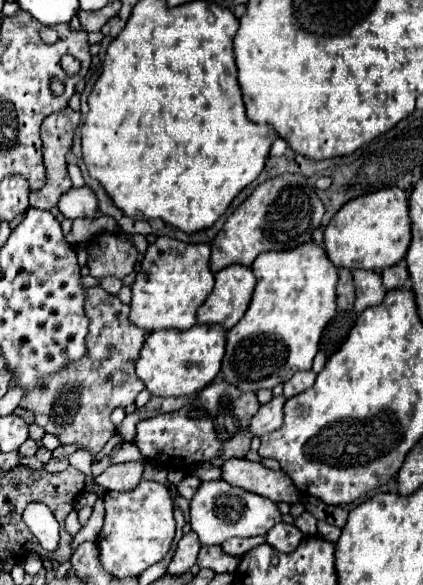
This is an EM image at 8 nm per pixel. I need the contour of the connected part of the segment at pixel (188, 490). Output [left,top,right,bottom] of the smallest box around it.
[178,476,200,500]

